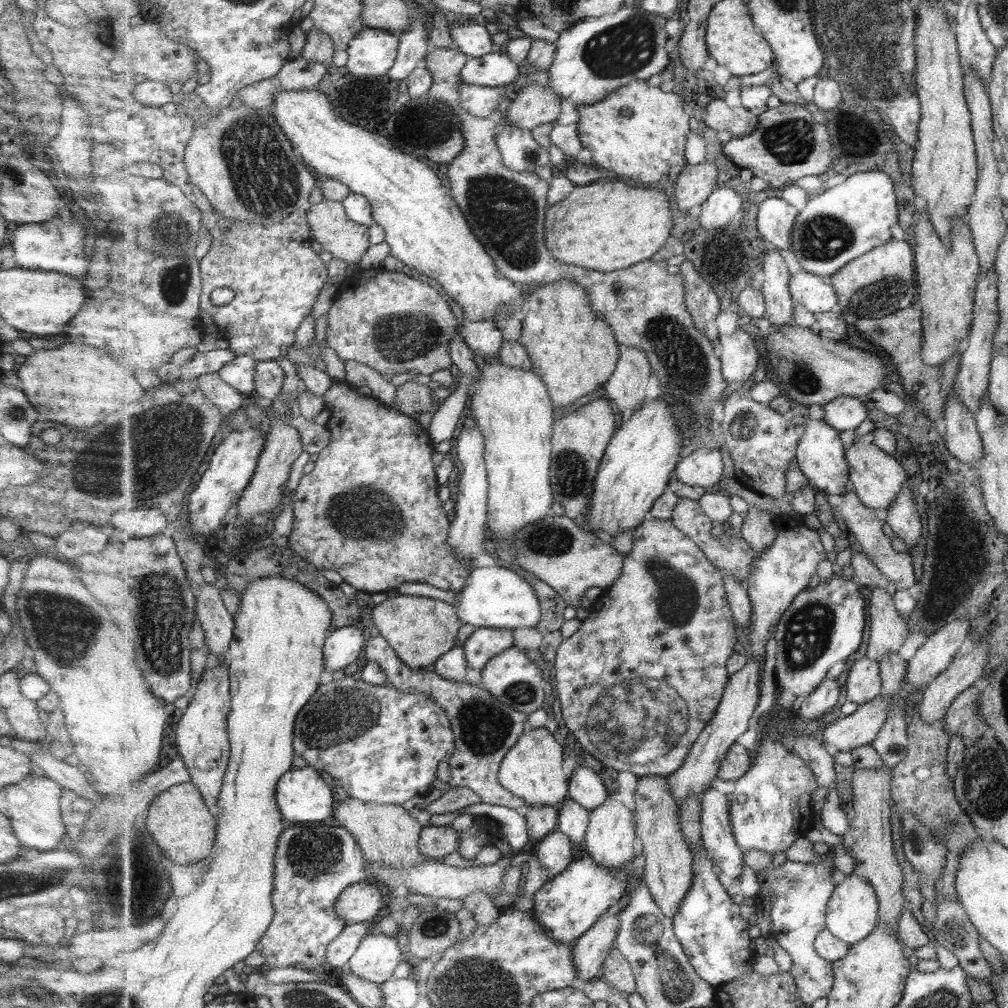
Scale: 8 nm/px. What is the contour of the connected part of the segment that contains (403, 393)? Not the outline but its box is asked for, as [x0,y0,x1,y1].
[395,380,440,415]

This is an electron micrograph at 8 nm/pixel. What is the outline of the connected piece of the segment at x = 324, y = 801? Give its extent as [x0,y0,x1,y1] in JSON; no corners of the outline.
[275,765,337,826]

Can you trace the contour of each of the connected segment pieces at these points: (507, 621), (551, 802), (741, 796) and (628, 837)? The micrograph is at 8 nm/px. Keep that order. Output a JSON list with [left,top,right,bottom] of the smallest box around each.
[[459,565,543,628],[498,727,570,840],[730,745,819,856],[582,795,644,870]]

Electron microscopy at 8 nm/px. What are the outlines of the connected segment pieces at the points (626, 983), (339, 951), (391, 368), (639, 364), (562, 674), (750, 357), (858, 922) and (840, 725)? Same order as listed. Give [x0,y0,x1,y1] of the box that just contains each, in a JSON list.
[[601,947,638,995],[327,922,371,969],[326,268,459,378],[604,343,654,422],[556,518,737,776],[717,323,759,387],[826,873,880,947],[820,696,891,753]]

